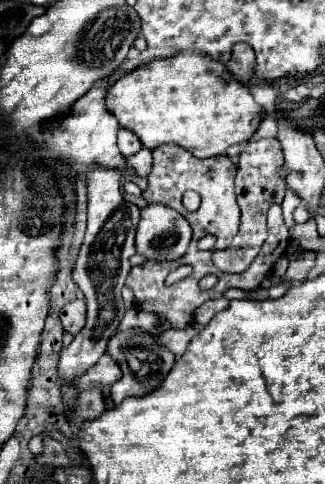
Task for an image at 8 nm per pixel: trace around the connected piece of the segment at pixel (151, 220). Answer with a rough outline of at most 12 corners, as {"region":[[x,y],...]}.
{"region":[[163,204],[141,208],[137,252],[177,260],[189,222]]}

